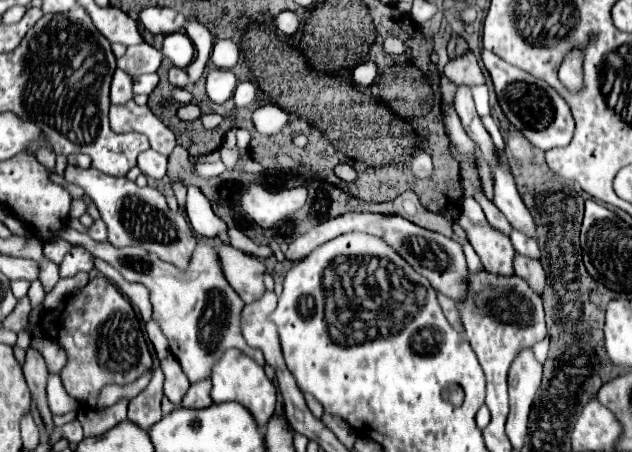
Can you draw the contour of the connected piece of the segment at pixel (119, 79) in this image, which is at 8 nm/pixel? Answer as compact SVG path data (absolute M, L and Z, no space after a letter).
M120 68L114 72L114 80L112 80L112 88L110 88L110 100L112 104L124 104L128 100L132 100L132 78L122 72Z

